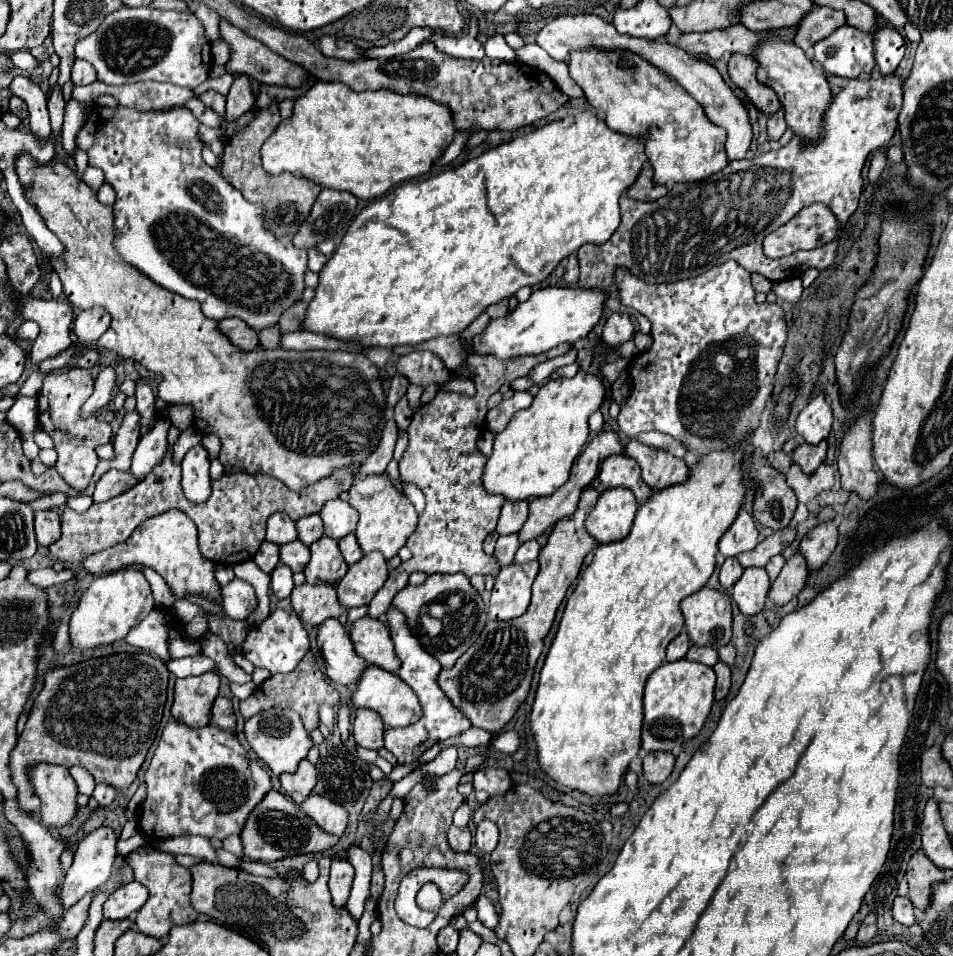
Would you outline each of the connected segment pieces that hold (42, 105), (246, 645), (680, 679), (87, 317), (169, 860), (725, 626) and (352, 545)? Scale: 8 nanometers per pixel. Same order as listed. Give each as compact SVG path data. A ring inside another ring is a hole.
M14 78L10 84L10 90L28 104L32 132L40 138L50 138L52 130L48 120L48 104L42 90L32 80L26 80L26 78Z
M276 608L262 624L251 627L242 642L241 652L254 668L266 668L270 674L286 674L298 666L304 654L310 650L308 632L302 626L302 620L294 612Z
M686 658L678 662L664 662L660 668L656 668L650 674L644 690L642 748L646 752L670 752L674 746L694 738L702 730L704 720L708 718L714 704L714 684L716 674L710 666L690 662Z
M104 308L82 310L74 320L74 334L80 342L94 344L110 328L110 322L110 314Z
M142 846L128 856L128 866L134 872L134 878L150 890L146 904L136 912L136 926L142 934L166 940L168 932L176 924L190 924L198 918L198 912L190 906L192 874L188 868L180 866L170 854L160 852L156 846Z
M702 588L680 604L686 632L696 646L710 646L720 650L732 638L730 598L714 588Z
M354 534L344 536L344 538L338 542L338 546L340 546L340 552L342 552L346 564L354 564L354 562L358 562L358 560L364 556L362 550L360 550L360 546L358 546L358 542L356 542L356 536L354 536Z

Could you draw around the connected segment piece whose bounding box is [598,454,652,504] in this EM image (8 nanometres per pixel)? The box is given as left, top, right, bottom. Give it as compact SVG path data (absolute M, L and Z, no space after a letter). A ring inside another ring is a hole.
M624 454L608 456L600 466L598 478L600 478L600 484L602 484L604 490L606 488L616 488L616 486L630 488L640 504L644 504L648 500L648 496L652 494L648 484L640 478L638 464Z

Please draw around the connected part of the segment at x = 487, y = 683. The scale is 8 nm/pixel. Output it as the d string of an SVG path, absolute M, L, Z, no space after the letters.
M588 486L580 496L576 512L554 526L548 544L542 548L538 558L540 572L532 584L534 594L528 612L508 622L488 620L478 640L456 660L456 664L450 670L440 672L438 686L448 696L448 700L468 716L472 726L490 734L500 732L516 714L518 706L528 698L534 666L544 648L544 638L554 624L556 612L570 584L576 580L586 554L598 546L598 542L584 528L584 520L588 518L588 512L594 508L596 500L598 492Z

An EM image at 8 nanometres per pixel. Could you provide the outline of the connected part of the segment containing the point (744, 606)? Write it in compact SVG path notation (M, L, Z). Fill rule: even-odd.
M746 568L742 578L732 588L732 598L740 612L746 616L758 614L766 604L766 594L770 590L770 578L764 568Z

